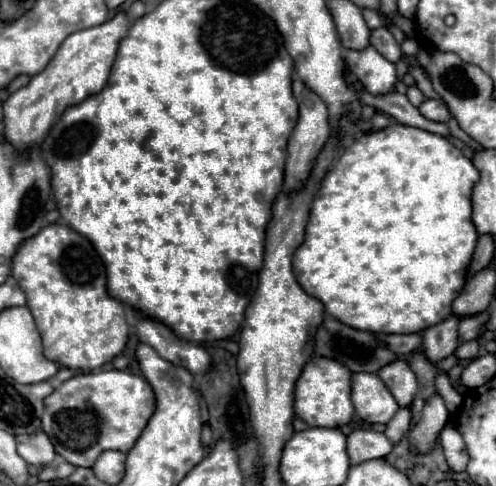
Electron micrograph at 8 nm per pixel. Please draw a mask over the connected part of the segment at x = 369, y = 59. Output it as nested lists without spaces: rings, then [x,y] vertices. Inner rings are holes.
[[[365,47],[361,51],[345,51],[343,59],[349,73],[353,73],[371,95],[393,91],[393,85],[397,83],[395,65],[379,55],[373,47]]]

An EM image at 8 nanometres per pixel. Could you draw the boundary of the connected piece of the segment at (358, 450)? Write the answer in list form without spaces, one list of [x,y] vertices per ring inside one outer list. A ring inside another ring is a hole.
[[[353,431],[347,437],[347,453],[351,459],[351,465],[359,465],[361,461],[377,459],[377,457],[387,457],[393,451],[393,443],[383,435],[375,431]]]

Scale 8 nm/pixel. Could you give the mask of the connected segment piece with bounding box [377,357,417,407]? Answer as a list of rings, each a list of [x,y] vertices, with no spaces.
[[[403,357],[393,361],[393,365],[381,367],[377,371],[377,375],[385,381],[387,389],[393,393],[395,401],[401,407],[411,405],[411,401],[415,397],[415,391],[417,391],[417,379],[415,379],[415,373],[409,369],[409,365]]]

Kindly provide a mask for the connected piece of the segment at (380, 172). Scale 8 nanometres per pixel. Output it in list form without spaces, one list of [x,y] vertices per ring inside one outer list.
[[[393,125],[385,127],[373,133],[365,133],[359,139],[355,139],[349,147],[343,149],[337,167],[333,167],[313,199],[309,223],[305,229],[305,241],[293,255],[293,271],[299,281],[299,285],[311,295],[317,297],[329,315],[333,315],[337,321],[353,327],[363,329],[371,333],[419,333],[431,325],[437,325],[445,321],[445,317],[451,315],[451,303],[461,291],[465,279],[467,279],[467,267],[473,257],[473,249],[477,245],[477,231],[471,221],[471,193],[473,185],[479,181],[479,171],[473,167],[471,159],[463,155],[461,149],[457,149],[453,143],[449,143],[445,137],[417,129],[407,125]]]

